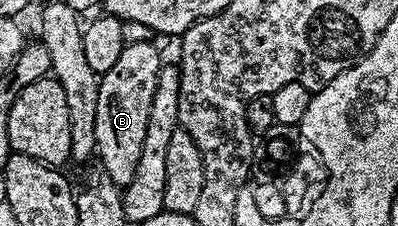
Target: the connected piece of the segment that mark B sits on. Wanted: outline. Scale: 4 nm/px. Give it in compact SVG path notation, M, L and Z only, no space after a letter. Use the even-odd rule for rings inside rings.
M130 40L119 55L115 67L100 78L99 99L95 107L95 157L100 168L111 175L118 187L124 187L135 179L135 167L139 167L139 155L143 155L143 139L151 127L149 112L157 97L157 76L161 73L161 57L149 41Z

